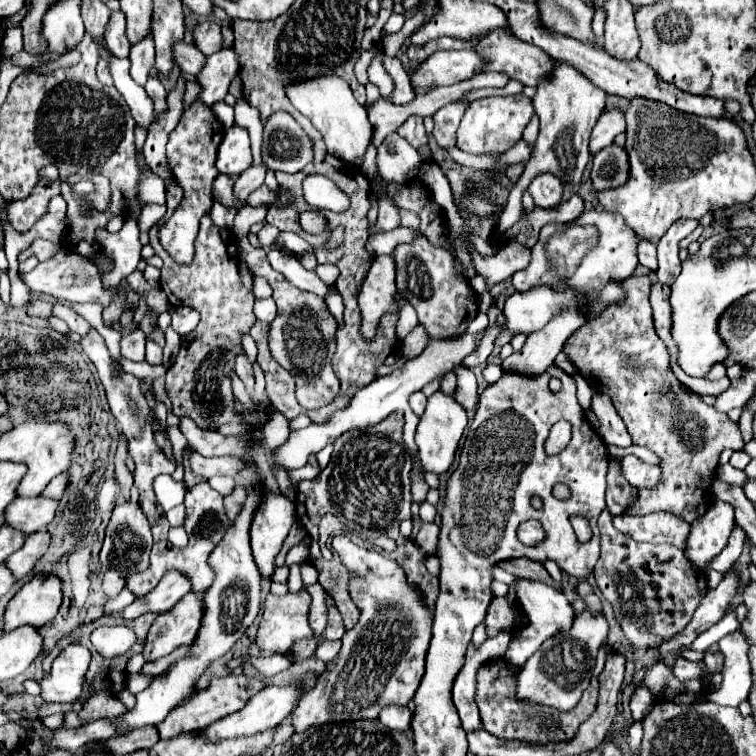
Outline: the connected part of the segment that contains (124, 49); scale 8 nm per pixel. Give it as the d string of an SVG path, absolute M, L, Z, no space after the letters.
M112 12L110 22L106 28L106 46L116 58L128 58L130 52L130 42L126 38L126 20L124 12Z

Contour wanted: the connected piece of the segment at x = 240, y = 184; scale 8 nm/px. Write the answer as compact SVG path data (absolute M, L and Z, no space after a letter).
M252 166L252 168L244 170L240 174L240 178L236 180L236 184L234 184L234 196L236 196L236 200L240 200L242 204L246 204L248 196L264 184L264 176L266 176L266 168Z

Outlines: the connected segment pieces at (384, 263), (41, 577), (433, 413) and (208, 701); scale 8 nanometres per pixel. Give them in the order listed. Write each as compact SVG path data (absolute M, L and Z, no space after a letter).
M376 256L358 294L362 314L360 336L372 340L384 314L398 314L396 300L396 262L392 256Z
M34 574L8 602L4 628L14 630L24 624L40 628L50 622L62 604L62 580L54 574Z
M434 392L434 394L428 398L426 412L424 412L424 416L420 418L420 424L418 424L418 430L416 430L418 458L420 458L420 462L422 462L422 466L424 466L426 472L444 474L444 472L452 466L466 424L468 424L466 410L464 410L452 396L446 396L446 394L442 394L442 392Z
M228 674L228 676L222 676L222 678L214 678L206 690L198 690L186 704L182 704L180 708L172 710L166 716L166 720L162 724L158 724L158 732L160 732L162 738L174 738L174 736L182 734L182 732L188 732L188 730L202 730L208 724L214 724L216 720L222 720L224 716L244 708L248 698L252 694L264 690L264 688L266 688L266 684L262 680L250 678L250 676Z

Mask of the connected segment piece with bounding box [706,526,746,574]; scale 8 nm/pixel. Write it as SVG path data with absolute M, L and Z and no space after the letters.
M736 526L736 528L732 530L732 534L730 534L728 546L726 546L718 556L714 556L712 562L706 564L706 570L720 570L722 574L726 574L726 572L734 566L734 562L738 560L738 556L742 554L744 540L746 540L746 532L744 532L744 528Z

